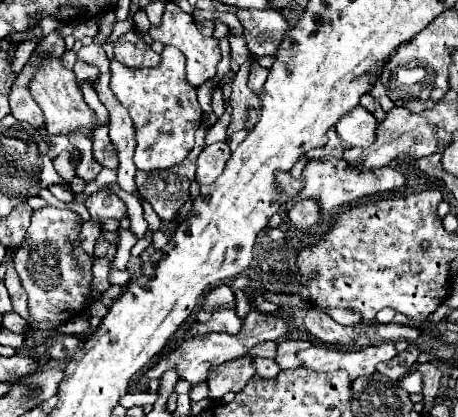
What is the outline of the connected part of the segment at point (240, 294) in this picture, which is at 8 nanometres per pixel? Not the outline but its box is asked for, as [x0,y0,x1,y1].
[235,290,250,319]

